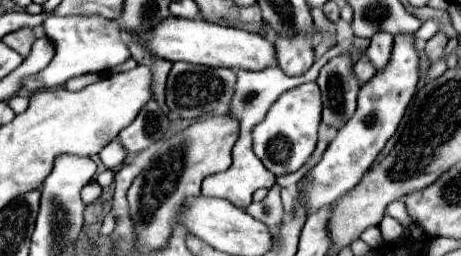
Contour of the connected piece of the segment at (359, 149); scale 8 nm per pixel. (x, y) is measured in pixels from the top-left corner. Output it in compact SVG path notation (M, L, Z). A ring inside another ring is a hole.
M411 34L395 36L391 60L383 72L375 74L363 90L359 90L357 112L355 116L337 132L335 140L325 150L321 162L309 170L309 174L297 184L297 202L307 210L315 212L331 202L337 202L343 194L347 194L363 174L371 168L377 154L383 150L387 140L395 134L405 108L409 106L415 88L419 82L419 56L415 50L415 40Z

